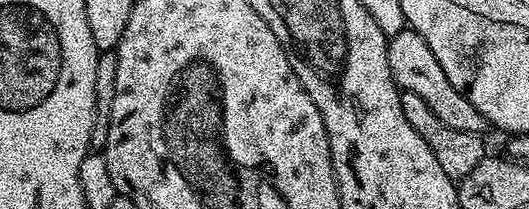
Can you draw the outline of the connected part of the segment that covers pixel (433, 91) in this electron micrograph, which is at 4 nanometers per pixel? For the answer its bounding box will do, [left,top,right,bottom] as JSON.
[387,29,489,135]

